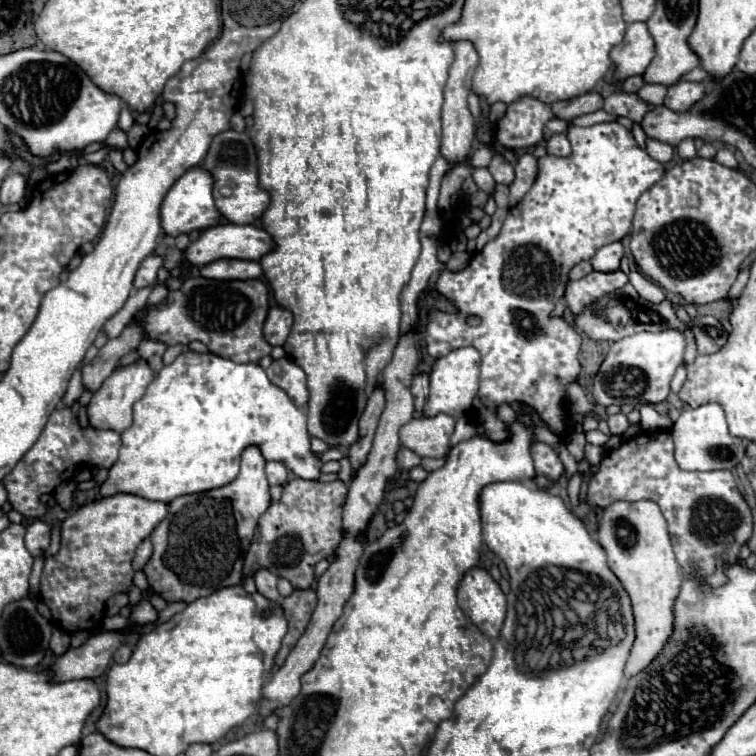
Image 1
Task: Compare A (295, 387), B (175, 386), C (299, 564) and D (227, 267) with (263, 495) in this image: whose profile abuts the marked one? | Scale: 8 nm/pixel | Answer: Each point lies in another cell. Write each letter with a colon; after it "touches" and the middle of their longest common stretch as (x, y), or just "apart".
A: apart
B: touches (230, 481)
C: touches (252, 539)
D: apart

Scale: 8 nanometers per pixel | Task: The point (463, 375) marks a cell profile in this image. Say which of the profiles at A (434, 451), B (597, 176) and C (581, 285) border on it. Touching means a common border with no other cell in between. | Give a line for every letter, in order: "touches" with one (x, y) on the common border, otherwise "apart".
A: touches (438, 413)
B: touches (480, 364)
C: apart

